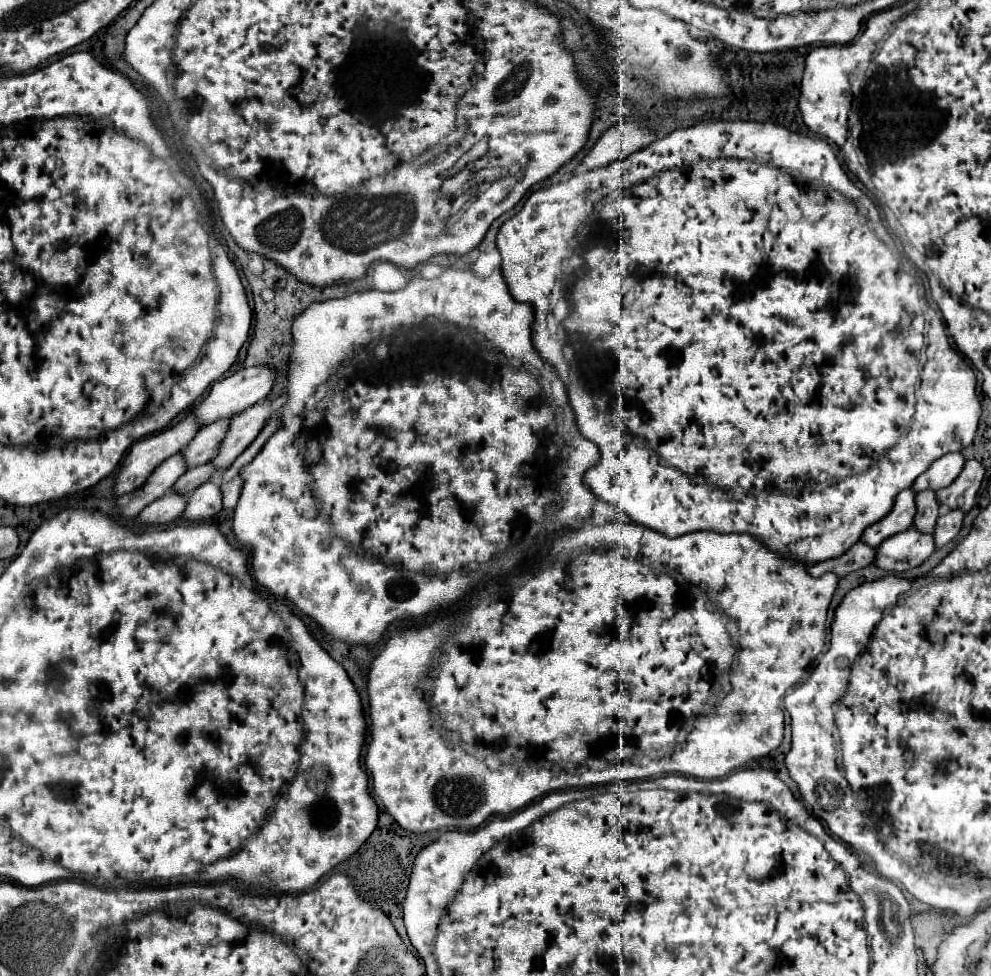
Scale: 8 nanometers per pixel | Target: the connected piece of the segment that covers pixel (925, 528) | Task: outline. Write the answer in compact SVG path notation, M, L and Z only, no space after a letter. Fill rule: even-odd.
M924 490L916 496L916 518L914 518L914 524L920 532L928 532L932 534L934 528L936 528L936 520L940 516L940 504L938 504L938 498L936 498L936 492L934 490Z

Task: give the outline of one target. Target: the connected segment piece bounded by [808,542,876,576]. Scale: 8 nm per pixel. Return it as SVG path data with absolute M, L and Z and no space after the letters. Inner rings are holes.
M858 542L846 554L832 558L832 560L824 560L822 564L814 564L808 570L812 576L822 576L826 572L836 572L838 576L846 576L858 568L870 566L874 562L874 556L876 556L876 548L872 548L864 542Z

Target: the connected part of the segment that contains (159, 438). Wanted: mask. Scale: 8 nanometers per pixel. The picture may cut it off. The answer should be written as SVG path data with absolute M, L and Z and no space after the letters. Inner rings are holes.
M190 412L184 420L180 420L180 422L174 424L172 428L168 428L166 432L162 430L162 432L158 432L158 434L154 434L154 436L148 436L148 438L144 438L144 440L138 440L138 442L130 448L126 460L122 462L120 474L118 474L118 478L116 478L114 494L116 494L116 496L122 496L122 494L128 494L128 492L140 488L140 486L148 480L148 476L154 472L154 468L156 468L158 464L162 464L162 460L166 460L166 458L182 452L182 450L188 446L188 442L198 434L200 428L202 428L202 426L200 426L196 414Z

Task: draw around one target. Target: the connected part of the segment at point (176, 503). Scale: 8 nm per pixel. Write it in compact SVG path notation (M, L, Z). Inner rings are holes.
M168 492L162 498L154 500L152 504L148 504L144 508L144 512L140 512L140 524L170 524L174 522L178 516L182 516L184 508L186 508L186 494L178 494L178 492Z

